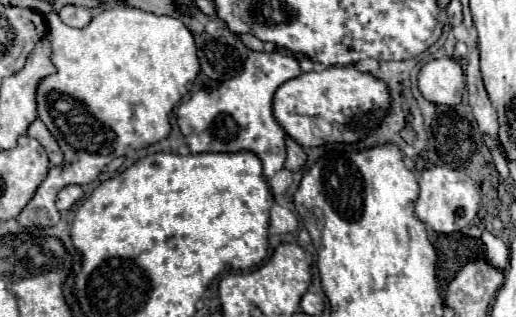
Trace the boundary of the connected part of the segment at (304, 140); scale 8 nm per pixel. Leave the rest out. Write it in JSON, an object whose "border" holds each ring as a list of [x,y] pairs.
{"border":[[[333,65],[323,71],[301,73],[299,77],[283,83],[273,99],[275,119],[301,147],[321,147],[327,143],[355,145],[371,135],[389,113],[391,93],[387,83],[371,73],[357,71],[353,65]]]}

